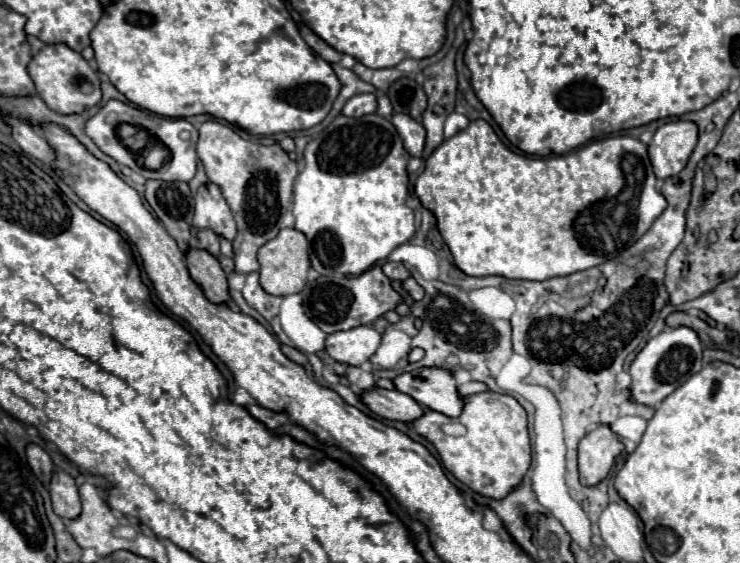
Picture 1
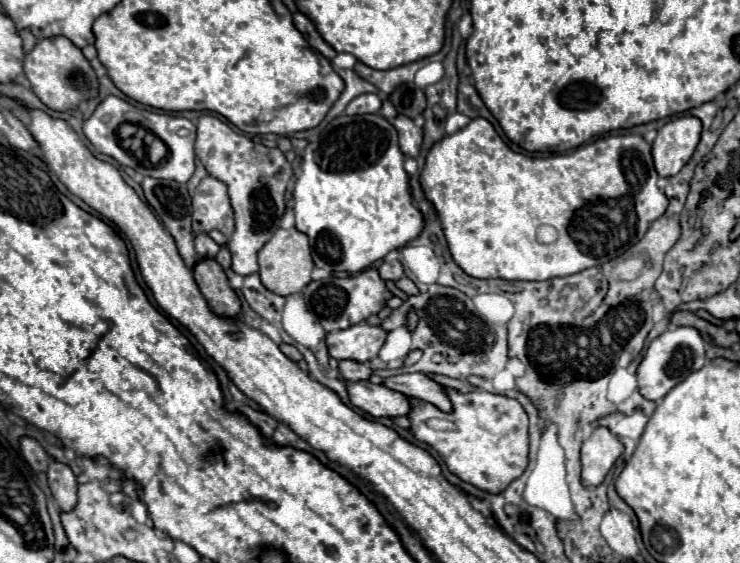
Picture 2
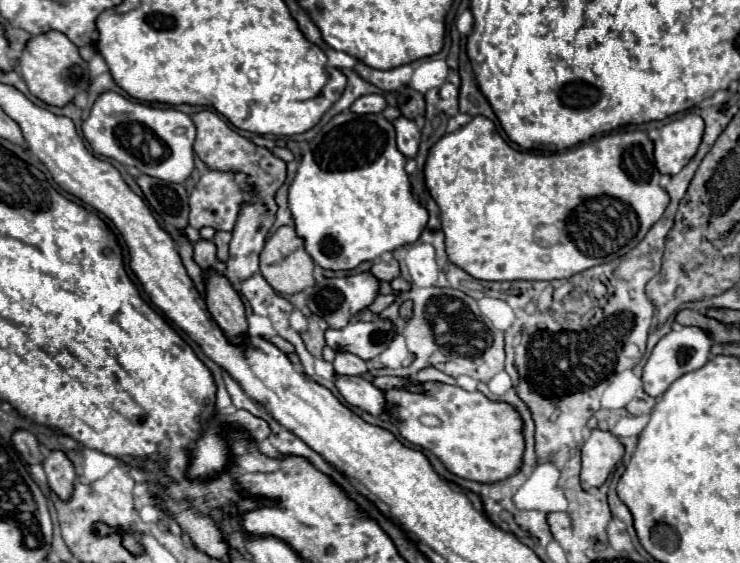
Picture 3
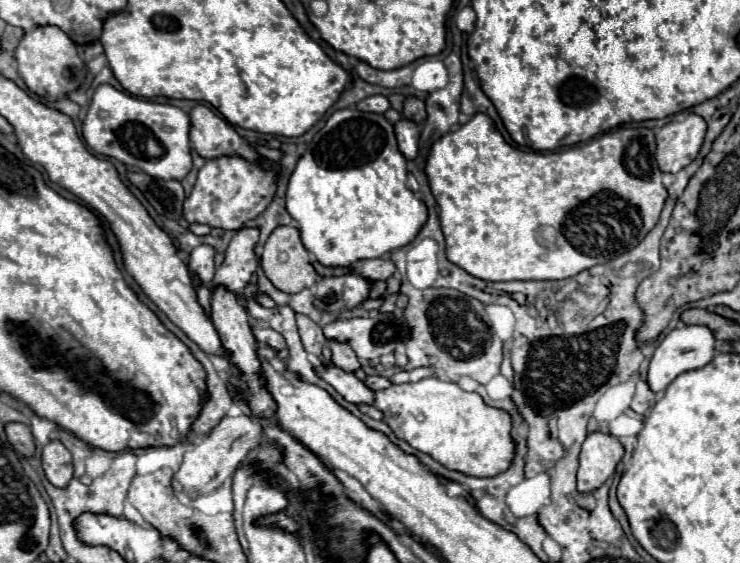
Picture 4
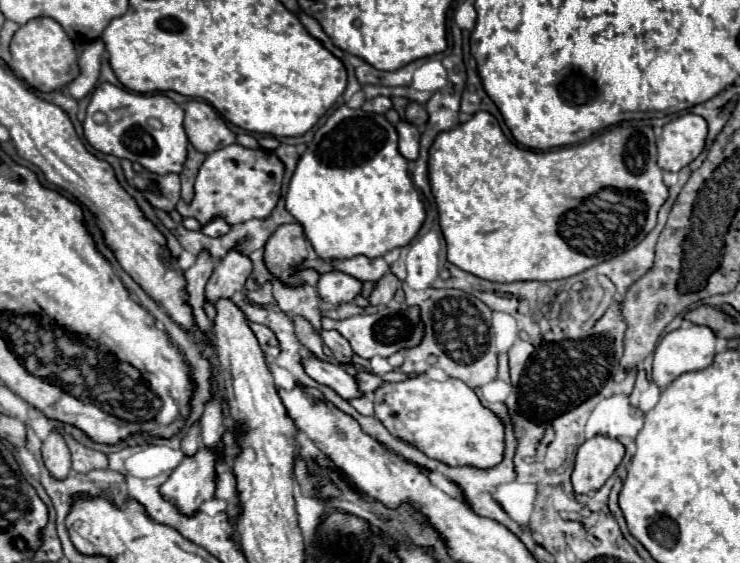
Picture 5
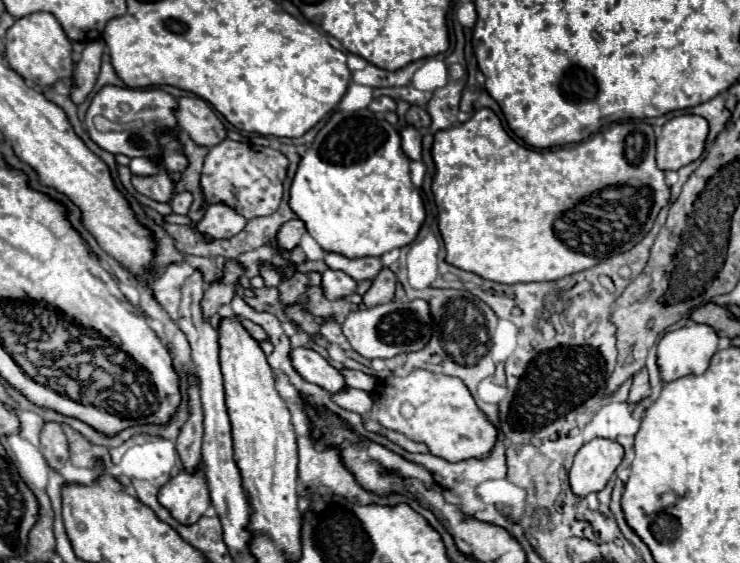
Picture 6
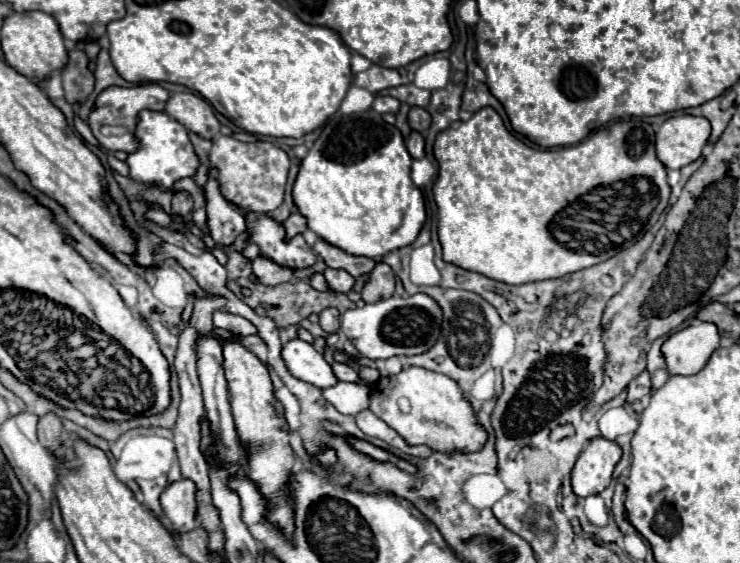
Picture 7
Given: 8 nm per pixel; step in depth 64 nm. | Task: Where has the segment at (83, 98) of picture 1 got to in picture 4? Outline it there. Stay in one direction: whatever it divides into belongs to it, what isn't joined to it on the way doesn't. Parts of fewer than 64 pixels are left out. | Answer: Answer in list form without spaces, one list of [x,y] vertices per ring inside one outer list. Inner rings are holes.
[[[44,26],[34,28],[32,32],[24,32],[14,56],[18,62],[18,74],[26,82],[26,86],[34,94],[48,100],[58,100],[60,96],[76,90],[88,74],[84,60],[76,52],[76,44],[56,26]]]

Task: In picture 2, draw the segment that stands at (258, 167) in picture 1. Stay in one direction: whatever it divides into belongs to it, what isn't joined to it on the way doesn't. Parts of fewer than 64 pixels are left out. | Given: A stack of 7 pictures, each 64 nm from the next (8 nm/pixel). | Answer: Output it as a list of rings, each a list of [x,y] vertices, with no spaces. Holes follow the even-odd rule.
[[[204,114],[198,118],[196,156],[206,166],[208,174],[228,184],[228,194],[236,214],[236,230],[230,236],[228,248],[232,254],[232,270],[240,276],[258,272],[258,250],[278,230],[278,222],[284,214],[284,192],[292,178],[292,166],[284,154],[274,146],[252,144],[250,138],[234,132],[218,116]]]

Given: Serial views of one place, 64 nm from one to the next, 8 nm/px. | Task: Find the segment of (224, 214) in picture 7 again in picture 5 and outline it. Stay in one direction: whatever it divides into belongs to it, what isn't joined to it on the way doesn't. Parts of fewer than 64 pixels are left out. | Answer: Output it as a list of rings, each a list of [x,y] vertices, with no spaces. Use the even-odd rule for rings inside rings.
[[[214,216],[208,224],[202,226],[202,232],[230,232],[230,224],[222,216]]]

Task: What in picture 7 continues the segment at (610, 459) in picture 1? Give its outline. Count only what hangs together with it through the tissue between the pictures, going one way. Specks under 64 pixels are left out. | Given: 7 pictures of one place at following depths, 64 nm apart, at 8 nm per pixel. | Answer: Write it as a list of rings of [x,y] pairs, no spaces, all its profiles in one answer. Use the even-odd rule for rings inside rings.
[[[592,438],[572,470],[572,488],[578,496],[600,494],[612,480],[622,448],[606,438]]]

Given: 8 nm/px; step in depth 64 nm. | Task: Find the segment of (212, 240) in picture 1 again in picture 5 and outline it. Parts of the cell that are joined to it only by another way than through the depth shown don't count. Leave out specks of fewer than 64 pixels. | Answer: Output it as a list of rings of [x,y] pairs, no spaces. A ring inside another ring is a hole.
[[[202,252],[198,258],[196,258],[196,264],[184,274],[186,278],[186,296],[188,296],[188,306],[192,310],[192,316],[194,316],[194,324],[196,324],[196,330],[204,332],[206,336],[212,334],[212,322],[206,318],[206,312],[204,312],[204,288],[206,288],[206,282],[212,274],[212,262],[210,262],[210,256],[206,252]]]

